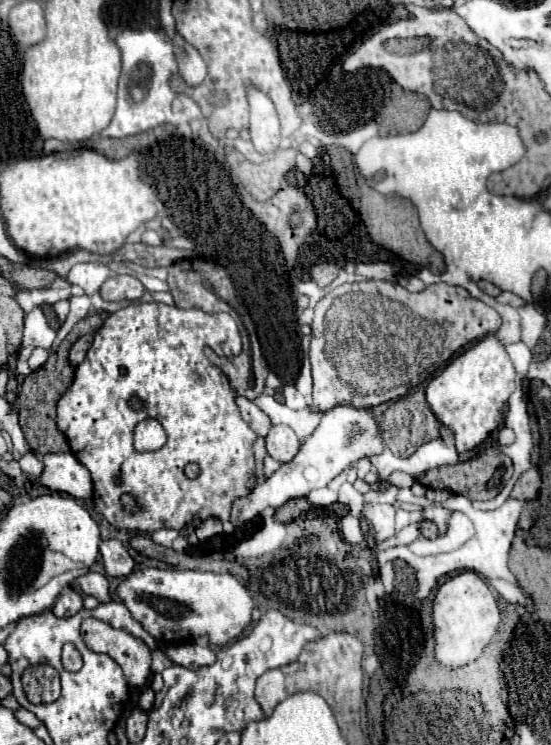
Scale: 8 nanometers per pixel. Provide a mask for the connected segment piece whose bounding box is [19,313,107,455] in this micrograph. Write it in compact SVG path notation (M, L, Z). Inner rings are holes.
M91 313L87 315L85 319L81 319L73 331L61 341L61 345L49 355L47 363L43 367L39 367L39 371L33 371L29 377L25 377L23 381L23 389L21 389L21 397L19 397L19 423L21 423L21 429L25 433L25 439L29 441L31 449L35 453L41 453L41 455L47 455L47 453L61 453L61 451L69 451L69 441L67 437L57 429L55 425L55 405L57 405L57 399L69 389L71 381L73 381L73 367L67 363L67 353L69 353L69 347L71 343L75 343L81 335L85 333L91 333L91 331L97 331L103 321L107 319L107 313Z

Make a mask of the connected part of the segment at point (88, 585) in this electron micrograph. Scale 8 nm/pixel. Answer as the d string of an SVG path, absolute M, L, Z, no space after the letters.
M87 573L87 575L77 577L75 583L83 591L83 595L93 595L101 603L111 601L111 597L109 597L109 583L107 583L105 575L101 575L101 573Z

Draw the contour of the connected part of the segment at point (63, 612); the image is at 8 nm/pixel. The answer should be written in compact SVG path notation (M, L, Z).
M65 589L57 603L53 605L53 615L55 617L73 617L83 609L83 597L75 589Z

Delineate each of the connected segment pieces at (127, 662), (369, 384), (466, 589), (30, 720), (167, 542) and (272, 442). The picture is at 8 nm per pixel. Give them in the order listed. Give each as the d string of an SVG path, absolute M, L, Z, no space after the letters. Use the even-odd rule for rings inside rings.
M93 617L83 621L81 633L89 649L107 653L121 665L131 687L143 687L147 683L151 673L151 651L141 639L121 629L103 627L103 621Z
M363 281L363 283L355 283L355 287L343 285L343 287L335 289L333 293L329 293L327 297L323 297L319 307L315 309L315 317L311 323L313 333L311 333L309 357L311 357L311 367L313 367L313 405L321 411L331 409L339 403L347 403L357 409L371 409L381 403L399 399L409 389L423 383L425 379L435 375L441 367L445 367L445 363L459 349L463 349L471 341L485 337L489 331L495 333L499 329L499 325L501 325L499 313L493 307L485 305L483 301L473 299L469 295L469 291L463 287L455 287L455 285L447 285L447 283L433 283L421 293L409 293L399 283L389 283L389 281ZM351 291L379 293L387 299L379 299L379 295L347 295ZM387 321L391 325L389 329L401 331L401 335L385 331Z
M461 571L437 587L433 599L434 655L441 667L457 669L475 661L483 647L495 641L492 640L494 638L506 641L507 645L513 637L512 631L525 613L524 607L493 595L489 585L479 576L475 571Z
M19 709L15 715L17 715L17 719L19 719L23 725L27 725L27 727L31 727L31 729L37 729L37 727L41 725L41 721L39 721L31 711L27 711L27 709Z
M159 529L159 531L155 531L155 543L165 545L165 547L171 547L171 543L173 543L173 539L177 535L179 535L177 529Z
M273 425L265 437L265 447L267 453L279 461L279 463L289 463L295 453L299 451L301 443L299 437L295 435L295 431L287 425Z

